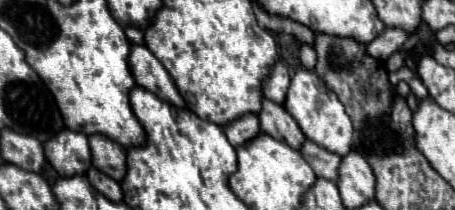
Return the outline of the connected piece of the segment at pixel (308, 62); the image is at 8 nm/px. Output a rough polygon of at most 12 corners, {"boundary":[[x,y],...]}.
{"boundary":[[302,42],[301,65],[314,70],[317,56],[312,47]]}

